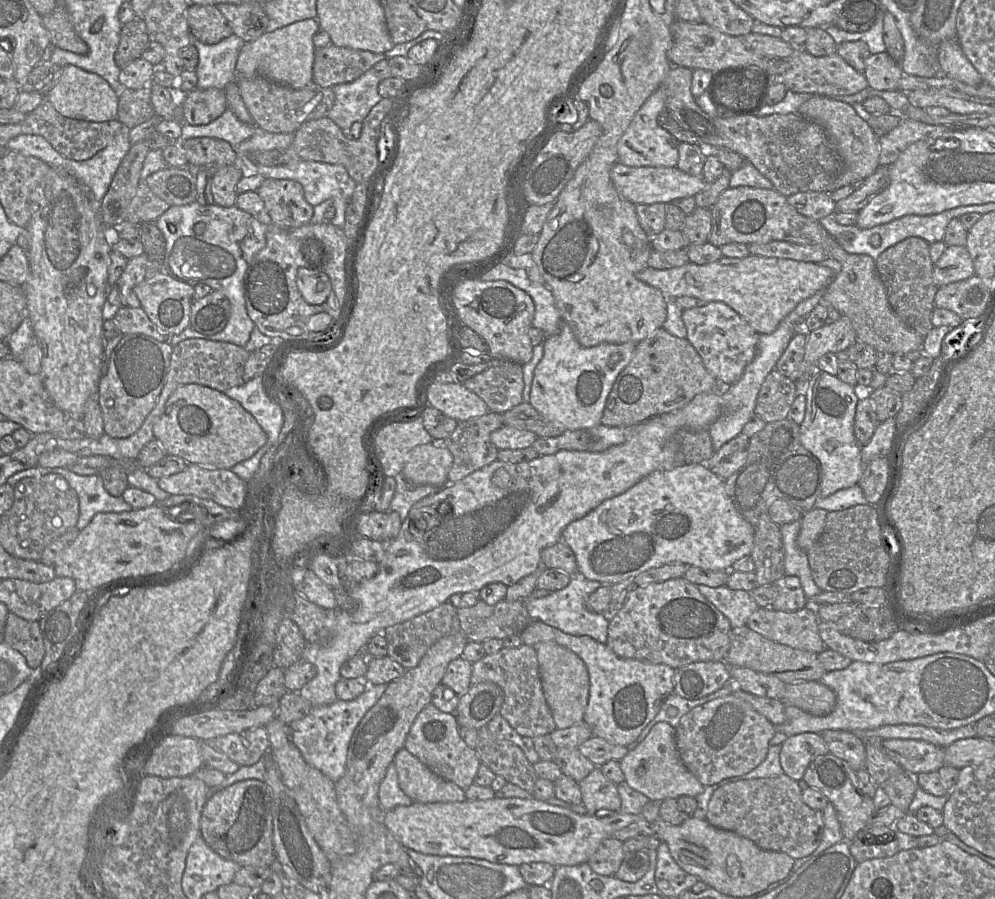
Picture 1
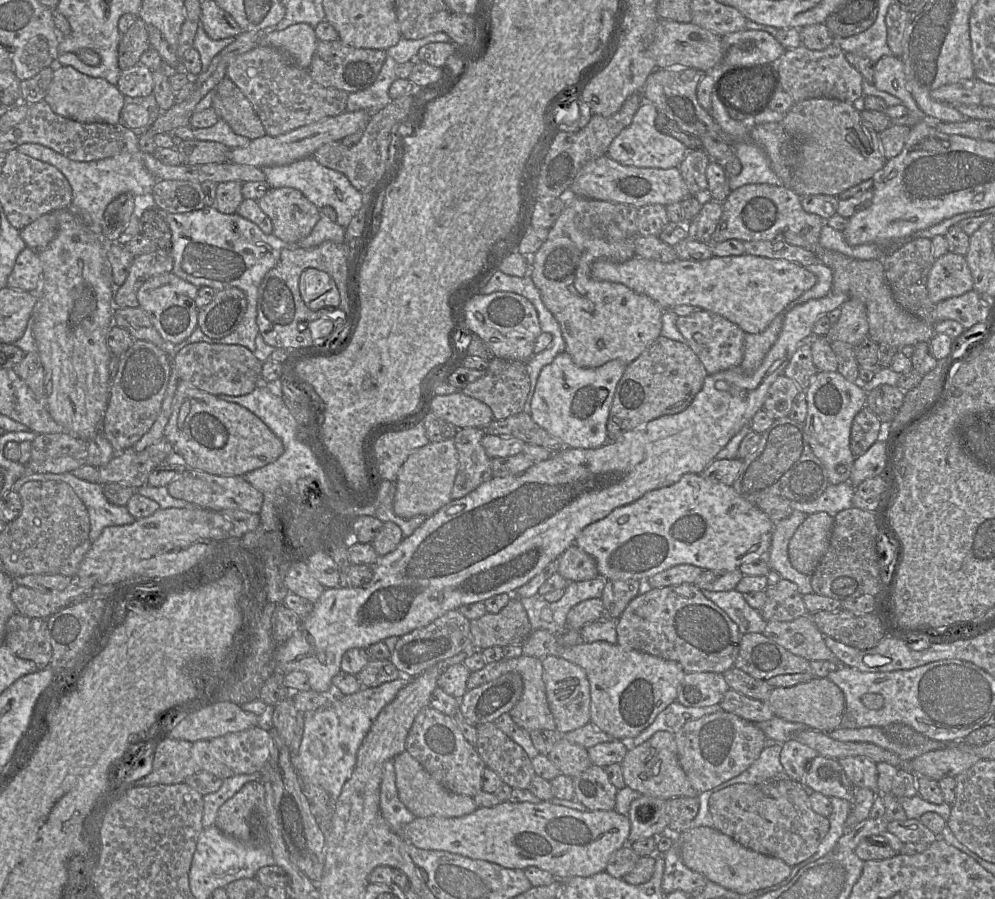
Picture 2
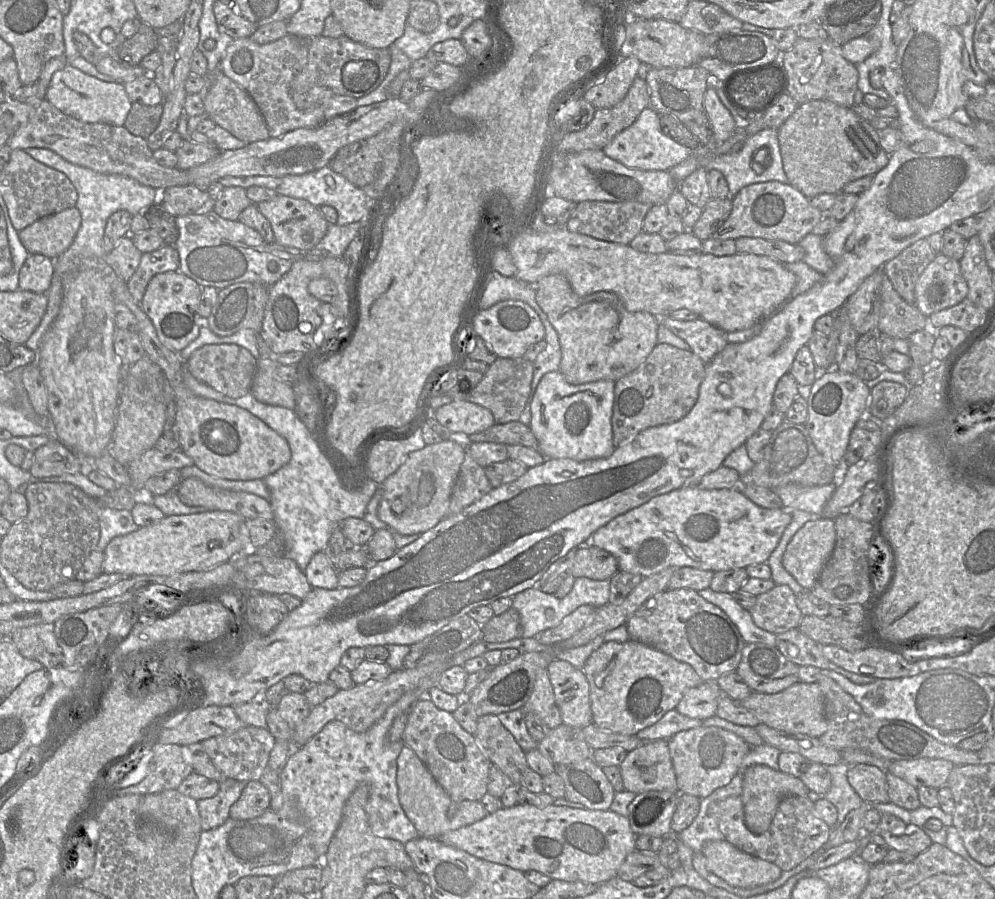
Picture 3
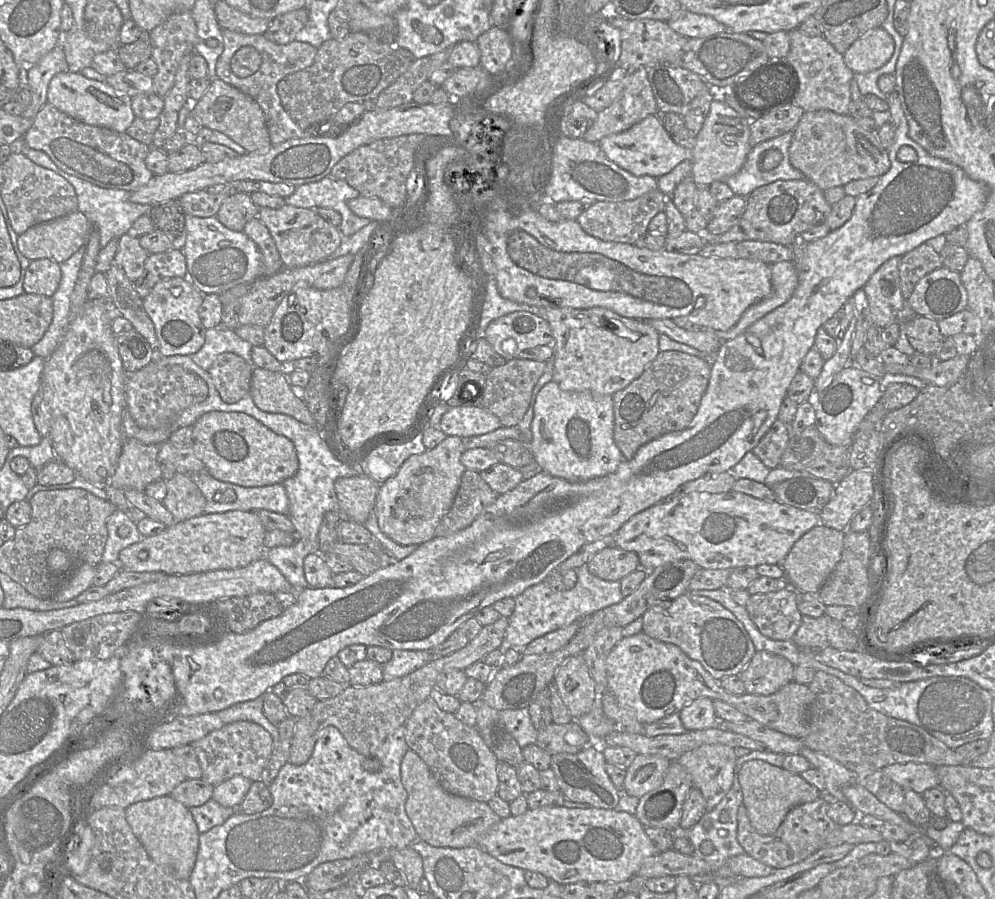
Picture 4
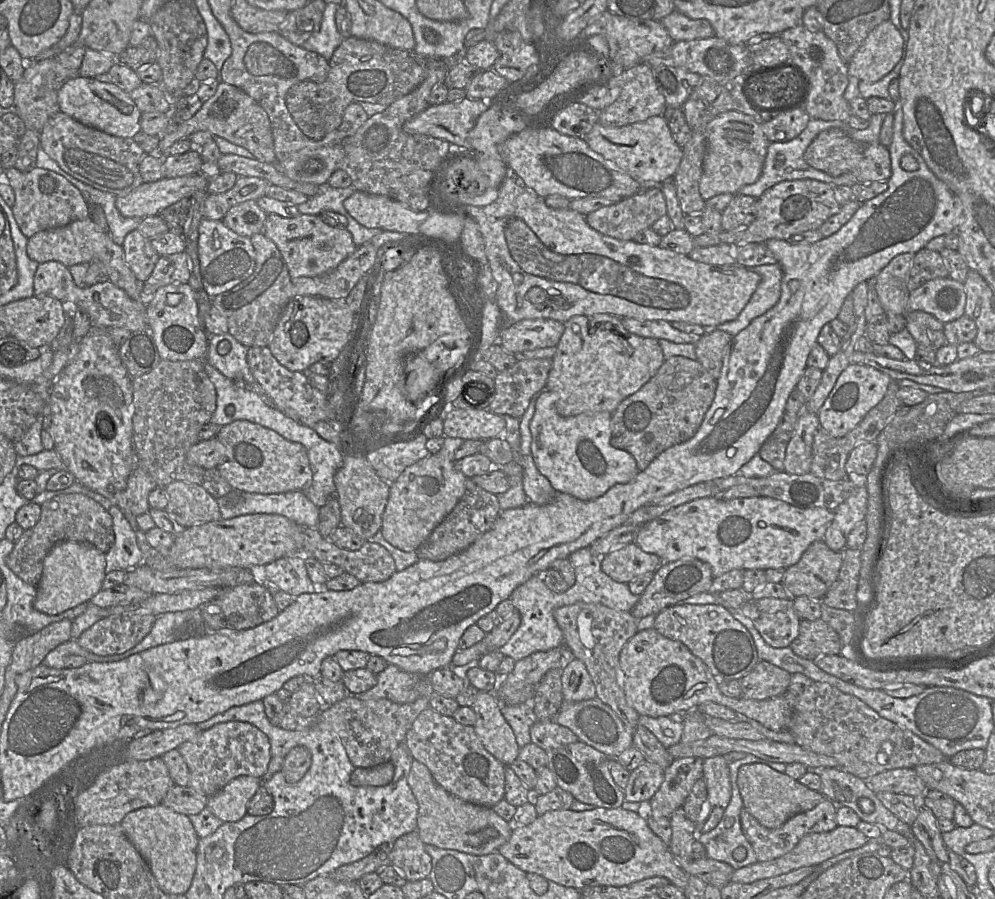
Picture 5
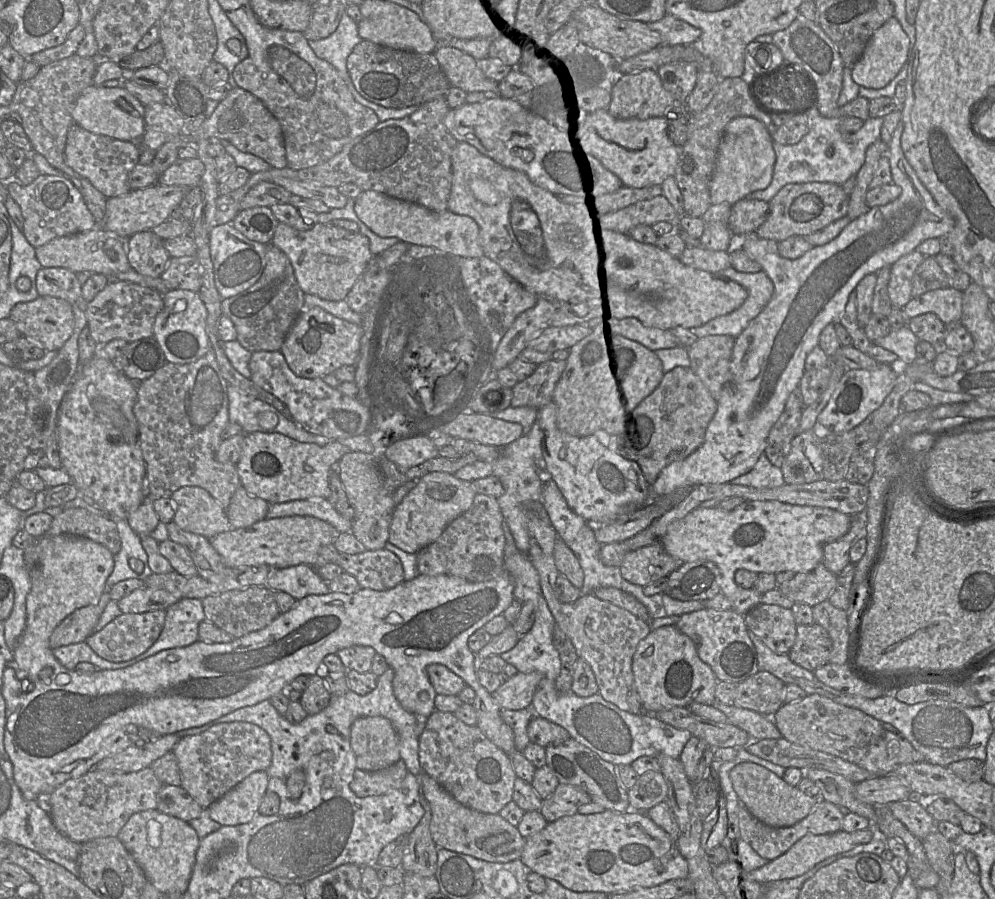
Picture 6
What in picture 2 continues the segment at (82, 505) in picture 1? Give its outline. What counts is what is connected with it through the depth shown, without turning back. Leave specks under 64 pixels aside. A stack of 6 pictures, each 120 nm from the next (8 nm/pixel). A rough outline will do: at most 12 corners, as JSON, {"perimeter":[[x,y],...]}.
{"perimeter":[[70,472],[34,473],[30,481],[67,483],[84,503],[94,542],[108,526],[136,519],[126,506],[108,502],[103,485]]}

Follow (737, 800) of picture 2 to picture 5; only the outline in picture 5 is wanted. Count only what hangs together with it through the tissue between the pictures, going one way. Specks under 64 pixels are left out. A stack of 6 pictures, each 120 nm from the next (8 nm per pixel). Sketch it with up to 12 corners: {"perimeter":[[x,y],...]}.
{"perimeter":[[826,798],[777,828],[744,807],[742,832],[758,862],[787,854],[807,834],[837,826]]}

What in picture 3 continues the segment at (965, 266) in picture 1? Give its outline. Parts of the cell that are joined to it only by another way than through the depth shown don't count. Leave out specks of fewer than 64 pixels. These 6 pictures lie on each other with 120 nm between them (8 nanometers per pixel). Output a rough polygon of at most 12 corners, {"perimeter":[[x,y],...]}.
{"perimeter":[[939,253],[915,284],[927,317],[968,295],[960,261]]}

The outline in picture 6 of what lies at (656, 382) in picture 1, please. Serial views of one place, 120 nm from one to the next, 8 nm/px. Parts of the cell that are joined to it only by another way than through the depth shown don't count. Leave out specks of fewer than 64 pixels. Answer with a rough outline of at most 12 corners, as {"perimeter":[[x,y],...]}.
{"perimeter":[[664,373],[612,434],[649,483],[704,442],[717,401]]}

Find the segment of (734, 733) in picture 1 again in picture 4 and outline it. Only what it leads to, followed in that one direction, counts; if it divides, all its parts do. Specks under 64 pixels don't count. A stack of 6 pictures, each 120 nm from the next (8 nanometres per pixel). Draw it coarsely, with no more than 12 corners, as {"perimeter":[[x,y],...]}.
{"perimeter":[[706,744],[676,761],[712,810],[732,786],[734,748]]}

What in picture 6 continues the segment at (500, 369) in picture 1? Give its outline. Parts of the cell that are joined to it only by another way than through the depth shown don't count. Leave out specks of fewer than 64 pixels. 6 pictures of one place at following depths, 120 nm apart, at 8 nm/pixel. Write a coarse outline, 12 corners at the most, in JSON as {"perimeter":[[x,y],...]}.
{"perimeter":[[564,360],[536,365],[512,387],[512,407],[540,408],[552,401]]}

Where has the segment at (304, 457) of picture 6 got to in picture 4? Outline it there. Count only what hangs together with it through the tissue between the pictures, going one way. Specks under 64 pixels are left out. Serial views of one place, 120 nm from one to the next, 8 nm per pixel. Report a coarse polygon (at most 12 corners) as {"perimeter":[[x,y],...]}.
{"perimeter":[[245,413],[192,429],[220,481],[261,487],[298,471],[293,442]]}

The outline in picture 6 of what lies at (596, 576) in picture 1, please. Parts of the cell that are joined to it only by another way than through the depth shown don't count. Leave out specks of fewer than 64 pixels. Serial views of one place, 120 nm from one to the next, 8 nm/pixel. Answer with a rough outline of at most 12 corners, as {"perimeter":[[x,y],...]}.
{"perimeter":[[777,500],[691,511],[661,545],[711,561],[745,615],[737,570],[810,572],[851,516]]}

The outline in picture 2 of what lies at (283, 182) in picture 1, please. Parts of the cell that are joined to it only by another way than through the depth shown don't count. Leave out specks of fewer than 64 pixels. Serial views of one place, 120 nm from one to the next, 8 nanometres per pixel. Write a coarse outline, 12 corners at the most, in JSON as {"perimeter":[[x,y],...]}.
{"perimeter":[[294,188],[257,202],[288,244],[306,238],[321,210]]}

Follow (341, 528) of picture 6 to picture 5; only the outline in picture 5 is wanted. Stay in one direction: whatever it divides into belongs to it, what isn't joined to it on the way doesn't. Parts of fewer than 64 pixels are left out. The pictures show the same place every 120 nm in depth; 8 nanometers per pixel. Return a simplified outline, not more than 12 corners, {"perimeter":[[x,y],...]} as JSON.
{"perimeter":[[232,490],[217,499],[222,519],[284,516],[318,528],[319,509],[303,493]]}

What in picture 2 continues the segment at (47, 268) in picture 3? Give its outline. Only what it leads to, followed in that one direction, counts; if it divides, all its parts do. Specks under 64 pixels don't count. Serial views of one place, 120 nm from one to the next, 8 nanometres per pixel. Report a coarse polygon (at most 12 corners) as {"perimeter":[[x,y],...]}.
{"perimeter":[[25,247],[7,286],[34,292],[41,285],[38,252]]}

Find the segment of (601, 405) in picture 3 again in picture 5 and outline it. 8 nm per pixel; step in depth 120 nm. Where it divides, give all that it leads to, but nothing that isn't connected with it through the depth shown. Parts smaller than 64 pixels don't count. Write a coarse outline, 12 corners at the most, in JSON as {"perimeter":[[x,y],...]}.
{"perimeter":[[545,386],[531,455],[557,492],[600,497],[640,471],[612,412],[563,417]]}

